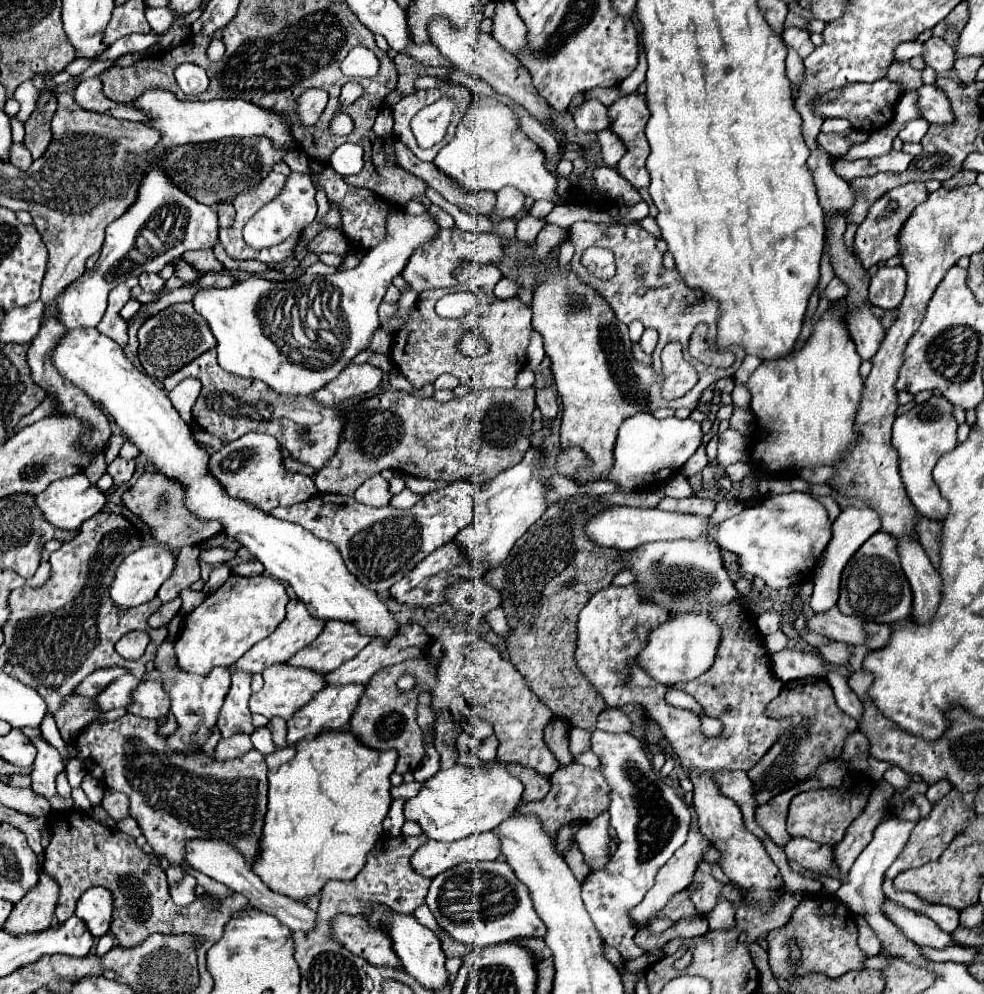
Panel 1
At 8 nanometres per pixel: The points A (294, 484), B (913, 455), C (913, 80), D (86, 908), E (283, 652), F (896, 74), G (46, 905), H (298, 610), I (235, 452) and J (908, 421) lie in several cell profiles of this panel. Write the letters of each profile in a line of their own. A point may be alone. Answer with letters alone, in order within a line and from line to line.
A I
B J
C F
D
E H
G

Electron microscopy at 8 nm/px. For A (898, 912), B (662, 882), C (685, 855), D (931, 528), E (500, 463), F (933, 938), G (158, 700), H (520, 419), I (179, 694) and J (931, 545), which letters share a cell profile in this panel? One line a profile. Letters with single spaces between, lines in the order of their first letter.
A F
B C
D J
E H
G
I

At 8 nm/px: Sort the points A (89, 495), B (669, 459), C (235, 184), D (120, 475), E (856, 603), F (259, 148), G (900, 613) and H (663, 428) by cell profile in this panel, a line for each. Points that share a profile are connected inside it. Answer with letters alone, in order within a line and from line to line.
A
B H
C F
D
E G

